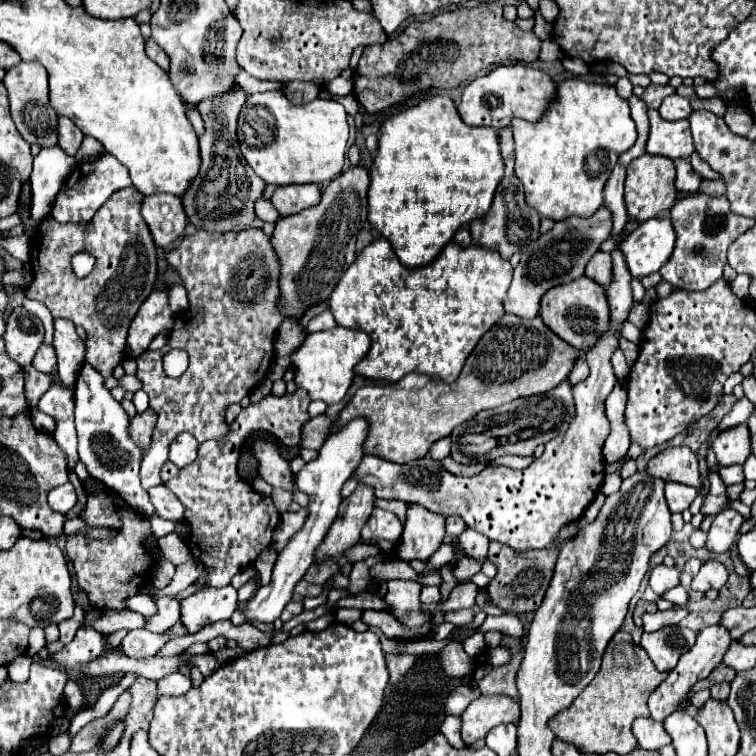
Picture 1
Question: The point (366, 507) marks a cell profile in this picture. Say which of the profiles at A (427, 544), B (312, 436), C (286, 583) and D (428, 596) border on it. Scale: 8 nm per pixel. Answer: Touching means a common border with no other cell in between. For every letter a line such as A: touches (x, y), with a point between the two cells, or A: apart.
A: apart
B: apart
C: touches (326, 531)
D: apart

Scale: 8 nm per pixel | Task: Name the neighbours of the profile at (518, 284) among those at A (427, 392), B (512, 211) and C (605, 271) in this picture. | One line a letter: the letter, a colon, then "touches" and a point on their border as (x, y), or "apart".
A: touches (521, 317)
B: touches (531, 242)
C: touches (589, 262)

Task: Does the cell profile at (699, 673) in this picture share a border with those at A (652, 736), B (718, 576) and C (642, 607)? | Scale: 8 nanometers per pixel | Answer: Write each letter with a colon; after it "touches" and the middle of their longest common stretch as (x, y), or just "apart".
A: touches (656, 720)
B: apart
C: apart

